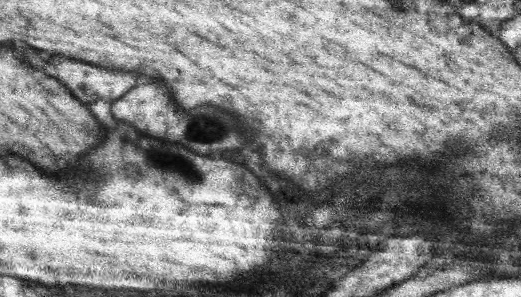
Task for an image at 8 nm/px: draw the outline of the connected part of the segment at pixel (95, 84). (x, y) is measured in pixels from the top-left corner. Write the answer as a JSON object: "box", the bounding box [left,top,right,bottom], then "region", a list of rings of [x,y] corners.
{"box":[53,57,137,104],"region":[[[53,57],[53,63],[61,83],[70,87],[75,97],[87,104],[98,100],[115,102],[133,89],[137,81],[135,73],[107,71],[75,59],[71,61],[65,57]]]}

